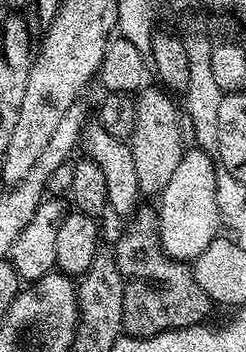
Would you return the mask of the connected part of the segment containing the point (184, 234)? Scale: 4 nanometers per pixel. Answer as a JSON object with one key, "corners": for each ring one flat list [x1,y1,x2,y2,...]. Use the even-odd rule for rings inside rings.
{"corners":[[199,148,185,149,170,184,158,196,158,229,162,248,171,258,191,263,221,233,216,191,217,163,213,155]]}

